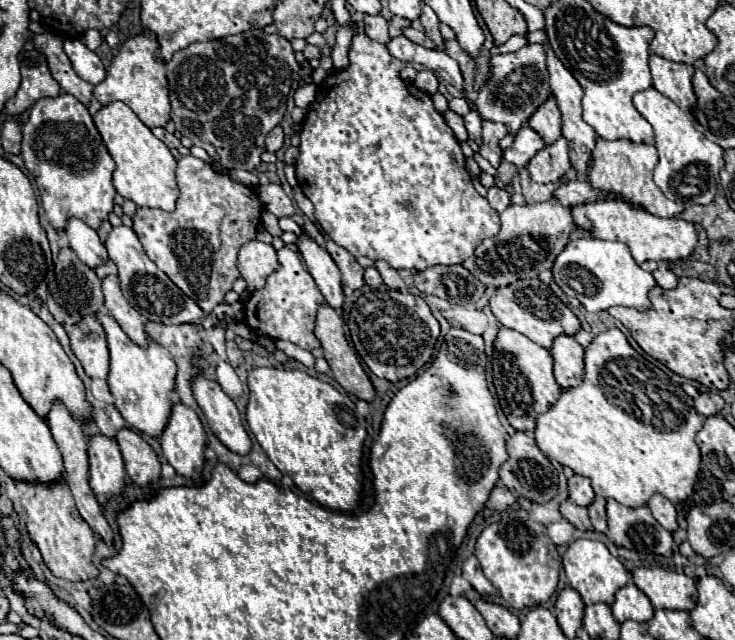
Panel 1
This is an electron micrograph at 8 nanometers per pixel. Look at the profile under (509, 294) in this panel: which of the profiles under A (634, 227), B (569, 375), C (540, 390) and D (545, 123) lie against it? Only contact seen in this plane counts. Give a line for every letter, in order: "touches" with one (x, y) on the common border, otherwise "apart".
A: apart
B: touches (558, 335)
C: touches (525, 336)
D: apart

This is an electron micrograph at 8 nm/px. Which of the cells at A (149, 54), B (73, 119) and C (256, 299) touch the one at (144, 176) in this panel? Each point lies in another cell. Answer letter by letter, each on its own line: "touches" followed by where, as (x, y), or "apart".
A: touches (132, 111)
B: touches (108, 152)
C: apart

